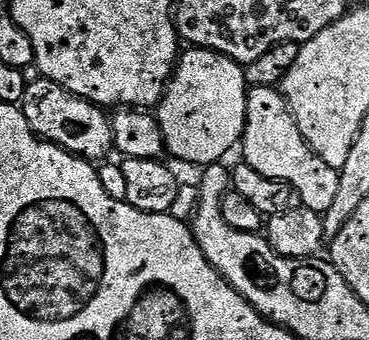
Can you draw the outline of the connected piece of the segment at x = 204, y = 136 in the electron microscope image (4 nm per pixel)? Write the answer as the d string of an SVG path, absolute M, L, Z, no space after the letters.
M205 47L187 49L179 56L163 99L157 104L157 118L163 126L163 141L183 155L223 157L240 146L247 124L249 82L242 66L230 54Z

